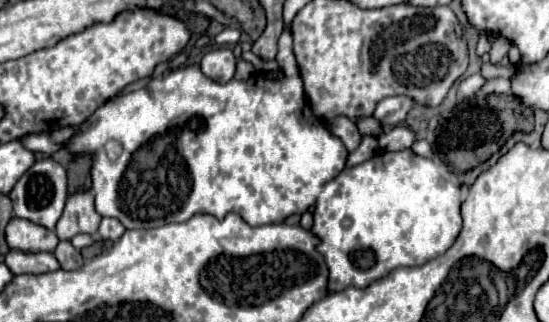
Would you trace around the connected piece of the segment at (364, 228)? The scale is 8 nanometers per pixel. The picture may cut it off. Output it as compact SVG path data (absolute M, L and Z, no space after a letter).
M402 150L394 154L382 152L368 162L344 168L334 180L326 182L316 200L312 234L320 238L318 252L324 256L330 270L328 290L340 292L350 284L364 288L370 282L384 278L394 268L430 262L450 248L460 228L460 188L430 158L418 156L412 150Z

